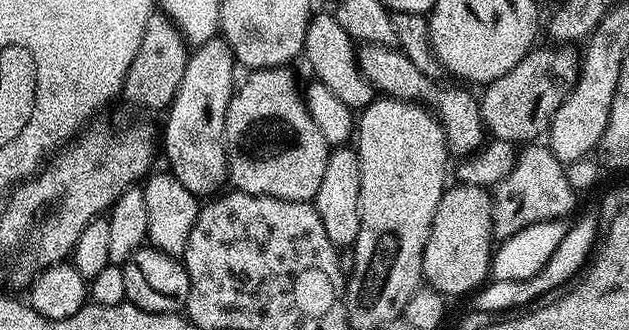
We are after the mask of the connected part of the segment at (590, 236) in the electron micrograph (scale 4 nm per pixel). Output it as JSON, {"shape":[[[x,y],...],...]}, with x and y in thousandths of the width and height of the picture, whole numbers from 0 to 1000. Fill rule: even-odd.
{"shape":[[[940,621],[940,627],[928,630],[925,642],[922,639],[911,655],[911,664],[914,661],[913,679],[909,670],[901,685],[897,724],[886,745],[878,779],[871,782],[871,797],[851,836],[839,839],[836,848],[804,852],[785,845],[774,855],[762,870],[752,897],[752,906],[755,906],[750,915],[750,930],[757,939],[784,942],[787,948],[817,948],[825,936],[836,936],[854,921],[862,894],[870,888],[871,879],[911,848],[933,806],[935,788],[940,782],[941,764],[954,724],[949,624]]]}

